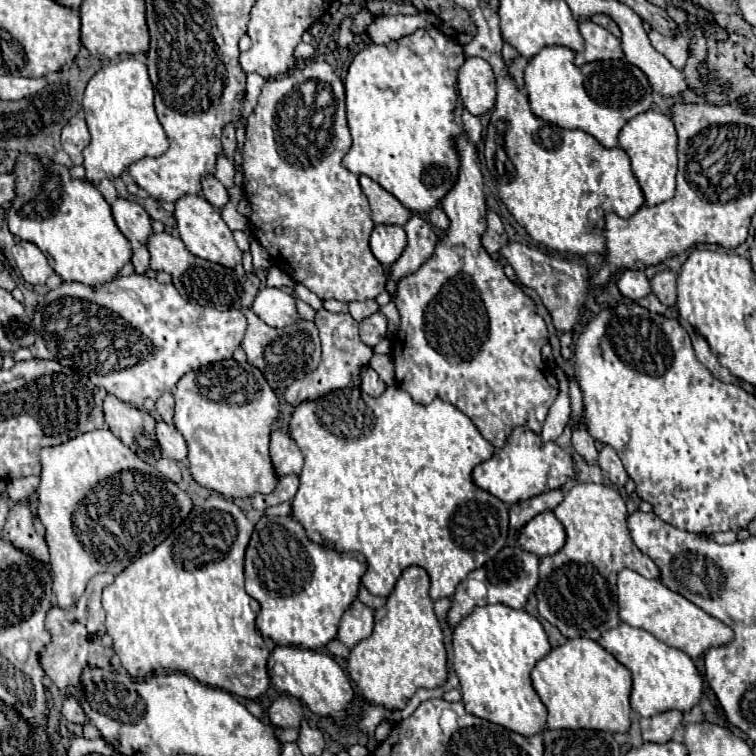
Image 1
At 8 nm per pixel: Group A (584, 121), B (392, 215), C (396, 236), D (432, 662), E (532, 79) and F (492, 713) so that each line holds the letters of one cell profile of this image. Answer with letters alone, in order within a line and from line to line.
A E
B
C
D
F

